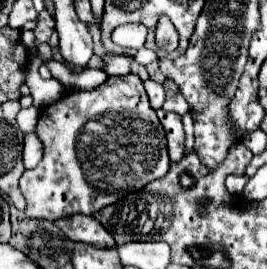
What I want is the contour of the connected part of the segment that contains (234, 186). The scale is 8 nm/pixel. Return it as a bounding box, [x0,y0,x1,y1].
[226,176,248,194]

